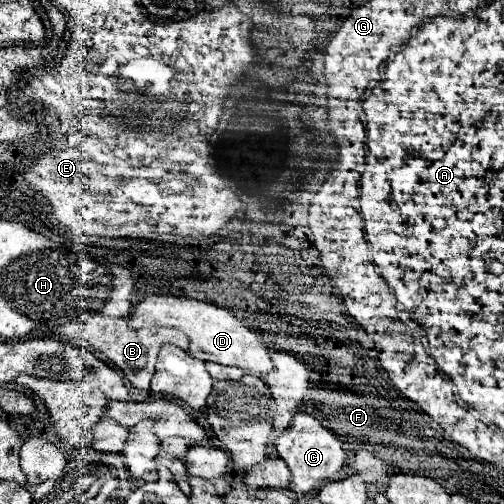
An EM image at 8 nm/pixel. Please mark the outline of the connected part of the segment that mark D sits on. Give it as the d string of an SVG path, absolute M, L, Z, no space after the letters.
M159 294L153 298L147 296L145 300L133 304L129 322L133 328L161 326L161 328L181 330L189 338L187 352L197 360L211 360L223 366L237 366L245 374L255 374L255 376L263 376L273 370L269 350L261 342L261 332L249 330L241 318L235 318L235 314L225 308L217 308L213 304L197 302L185 296Z

